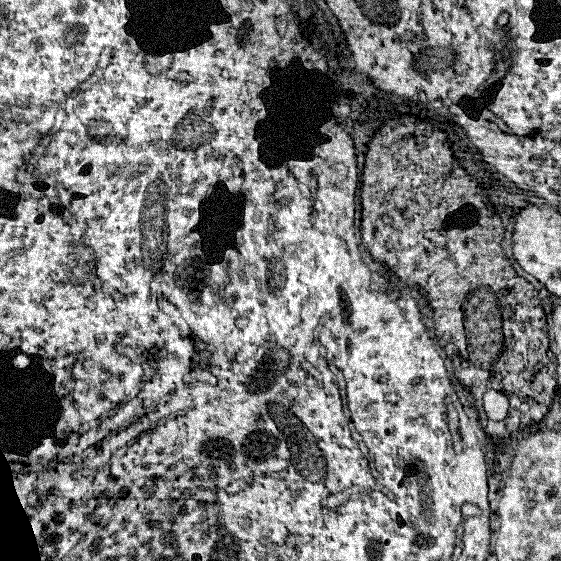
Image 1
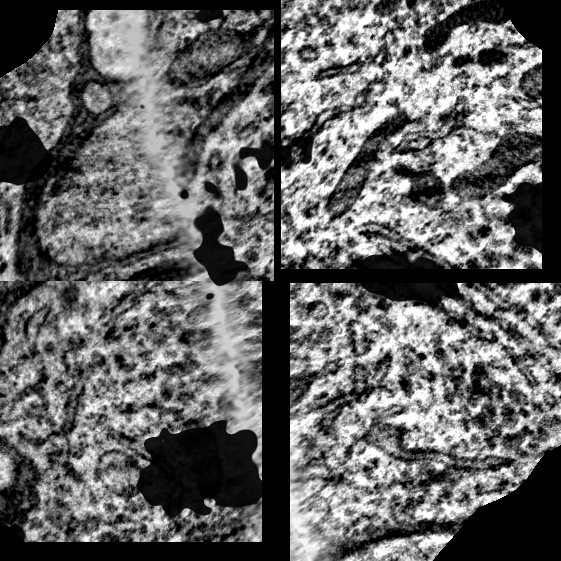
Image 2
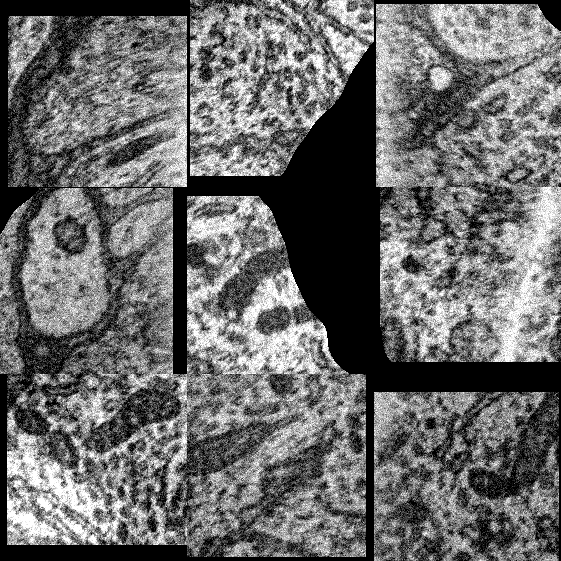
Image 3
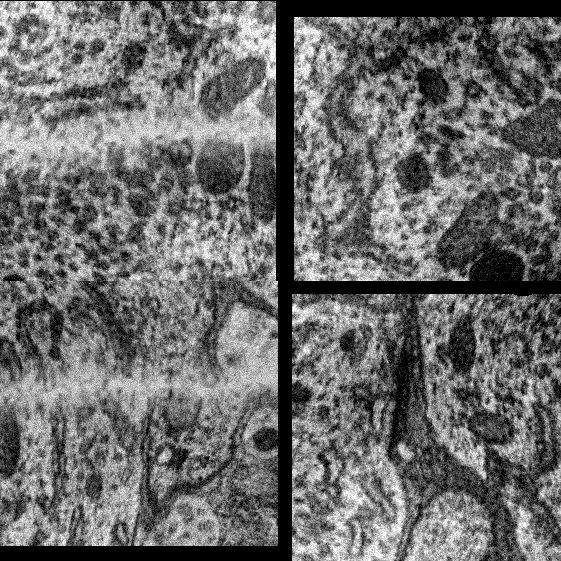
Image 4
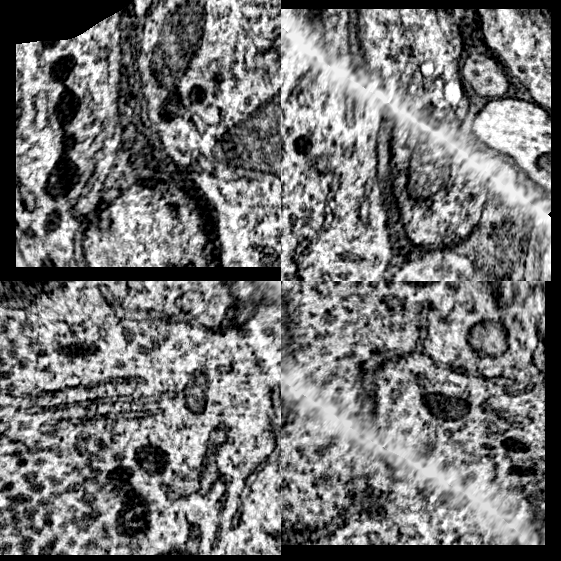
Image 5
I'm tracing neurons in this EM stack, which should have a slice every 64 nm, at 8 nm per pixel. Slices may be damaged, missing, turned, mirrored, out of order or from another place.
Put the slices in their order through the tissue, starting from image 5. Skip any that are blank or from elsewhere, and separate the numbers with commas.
5, 2, 3, 1, 4

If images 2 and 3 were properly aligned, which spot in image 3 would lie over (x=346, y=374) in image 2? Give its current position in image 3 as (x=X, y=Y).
(x=286, y=434)

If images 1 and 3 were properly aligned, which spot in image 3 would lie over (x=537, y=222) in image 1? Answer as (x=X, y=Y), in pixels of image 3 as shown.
(x=49, y=325)

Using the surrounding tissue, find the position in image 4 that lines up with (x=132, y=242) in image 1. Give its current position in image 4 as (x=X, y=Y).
(x=449, y=217)

